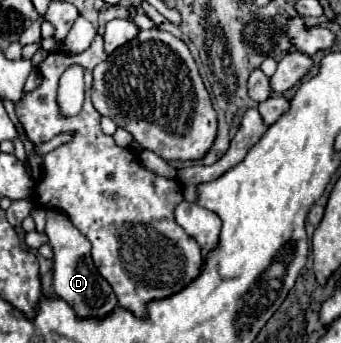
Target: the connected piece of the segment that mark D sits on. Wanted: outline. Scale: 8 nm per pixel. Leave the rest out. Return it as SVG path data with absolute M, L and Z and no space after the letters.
M58 209L46 211L46 235L48 243L54 251L54 291L60 299L64 299L80 317L104 317L110 313L118 299L114 299L114 291L110 283L96 271L90 255L88 239L72 225L68 215Z

